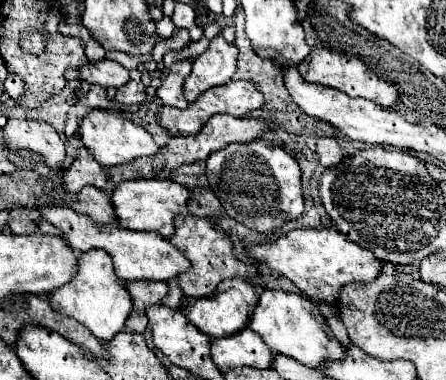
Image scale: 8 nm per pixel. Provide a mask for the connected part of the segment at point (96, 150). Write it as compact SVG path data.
M90 109L88 111L88 115L80 121L80 135L82 135L82 141L84 141L86 149L92 153L92 157L102 167L114 167L114 165L130 163L138 157L156 155L158 149L160 149L154 143L152 135L144 131L144 127L124 119L118 113L110 113L110 111L102 111L102 109Z

